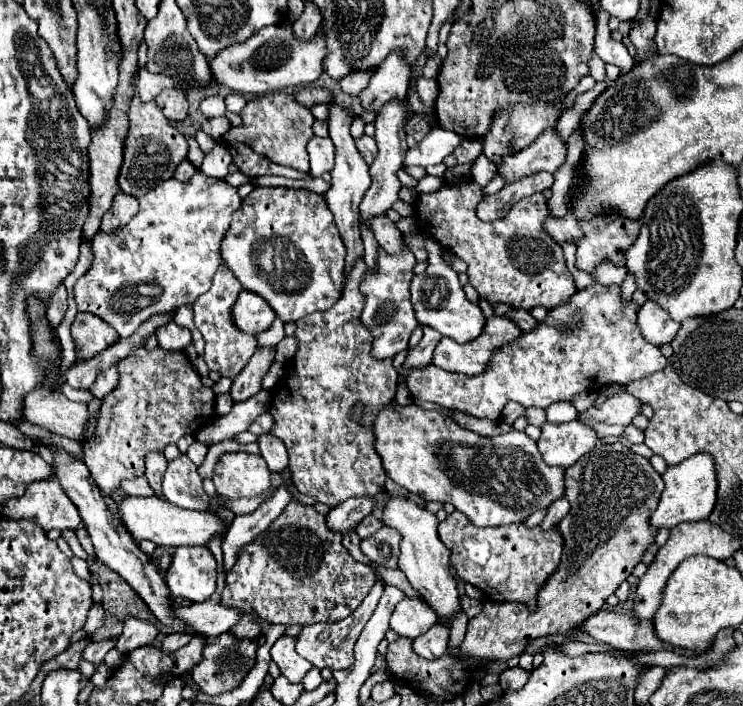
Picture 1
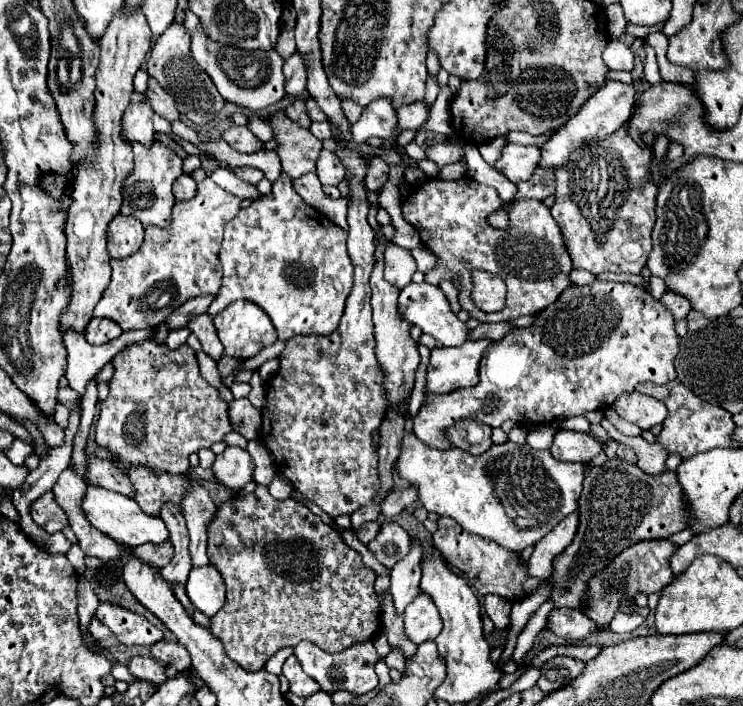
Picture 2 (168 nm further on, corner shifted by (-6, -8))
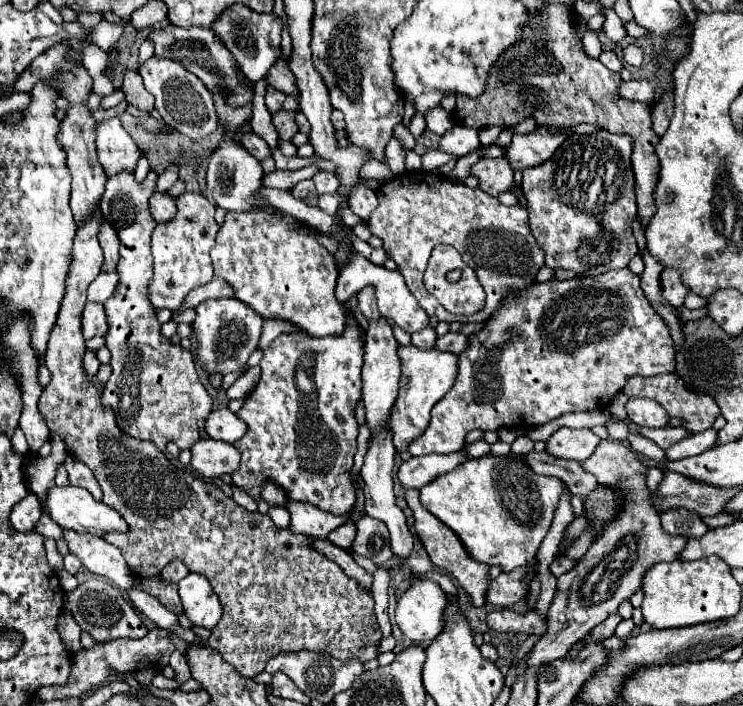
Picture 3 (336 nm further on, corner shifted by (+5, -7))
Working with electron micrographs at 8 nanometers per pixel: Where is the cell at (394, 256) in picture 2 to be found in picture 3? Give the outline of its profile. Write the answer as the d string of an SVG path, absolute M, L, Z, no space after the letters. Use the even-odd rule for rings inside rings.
M367 285L367 287L363 287L361 291L359 291L359 307L361 307L361 311L363 311L363 315L365 315L365 319L373 319L373 317L379 317L379 311L377 311L377 301L375 301L375 293L373 293L375 289L371 287L371 285Z

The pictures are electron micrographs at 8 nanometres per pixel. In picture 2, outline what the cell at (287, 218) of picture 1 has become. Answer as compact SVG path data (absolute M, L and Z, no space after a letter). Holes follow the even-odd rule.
M282 172L272 184L272 192L268 196L262 196L248 208L240 210L238 216L226 224L218 258L224 268L224 280L218 296L208 308L210 316L216 316L236 300L250 300L270 316L278 332L278 340L288 340L298 334L328 336L338 328L346 296L352 290L352 262L346 254L346 232L308 206L294 192L292 180L286 172Z

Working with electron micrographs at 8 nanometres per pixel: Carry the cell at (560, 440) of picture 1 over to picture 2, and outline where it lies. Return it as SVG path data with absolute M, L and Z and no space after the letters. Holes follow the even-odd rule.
M560 430L550 448L552 456L564 462L588 462L604 450L604 444L586 432Z

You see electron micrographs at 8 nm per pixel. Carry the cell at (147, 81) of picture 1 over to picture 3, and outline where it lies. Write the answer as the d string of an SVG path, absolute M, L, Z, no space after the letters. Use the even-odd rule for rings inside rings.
M117 117L105 119L97 125L97 153L107 177L125 169L133 171L141 157L141 149Z

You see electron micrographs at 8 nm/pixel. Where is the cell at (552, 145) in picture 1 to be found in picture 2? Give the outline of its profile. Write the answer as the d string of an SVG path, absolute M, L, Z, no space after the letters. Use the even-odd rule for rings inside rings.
M608 80L608 84L604 88L600 88L580 110L576 116L572 116L560 130L556 130L552 134L552 138L540 148L542 150L542 158L540 158L540 166L544 168L558 168L564 166L568 162L568 154L576 148L580 148L582 144L588 144L592 140L604 140L606 136L610 136L616 128L620 128L624 122L630 120L632 116L632 108L634 108L634 100L636 100L636 88L632 84L622 84L622 82L612 82Z

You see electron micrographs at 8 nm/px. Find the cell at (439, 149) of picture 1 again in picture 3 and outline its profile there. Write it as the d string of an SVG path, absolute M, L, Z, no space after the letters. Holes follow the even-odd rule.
M453 125L449 131L445 131L441 135L441 143L439 143L439 151L449 153L453 157L463 157L467 155L471 149L477 149L479 137L477 137L477 129L469 129L469 127L461 127L461 125Z

